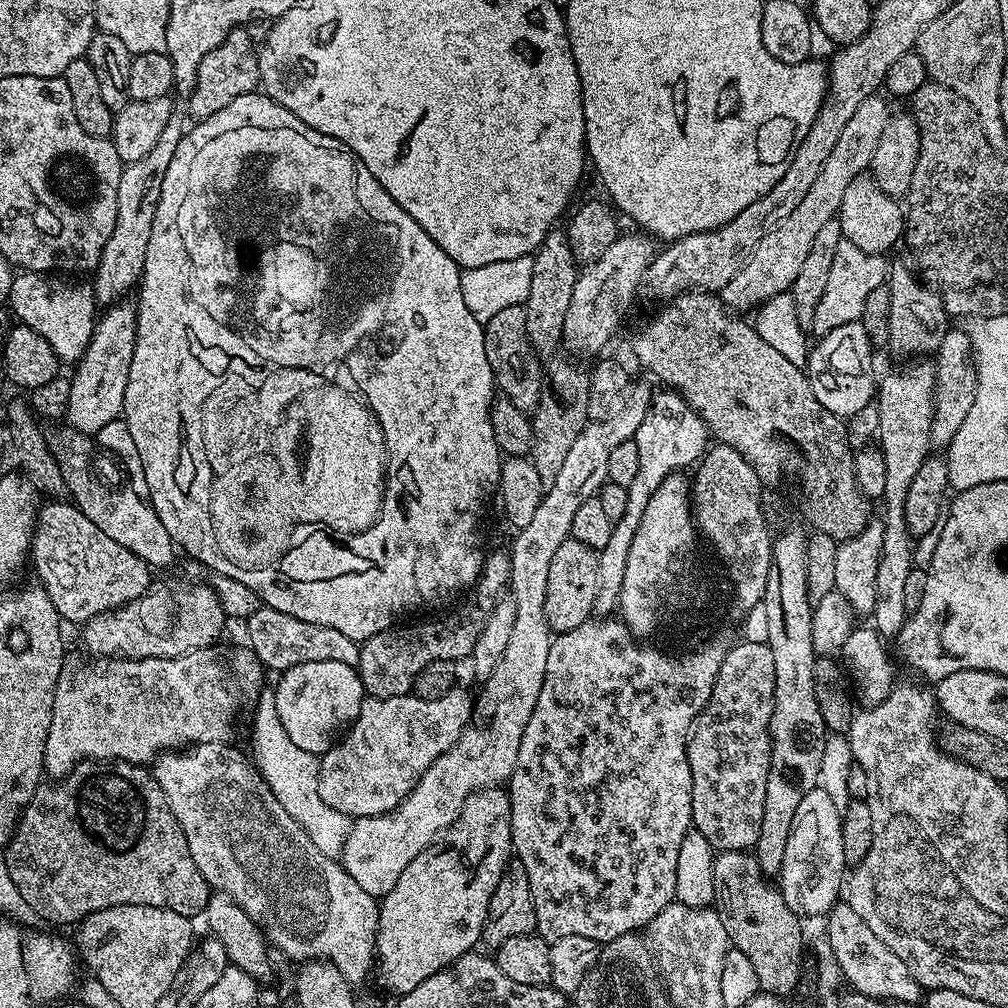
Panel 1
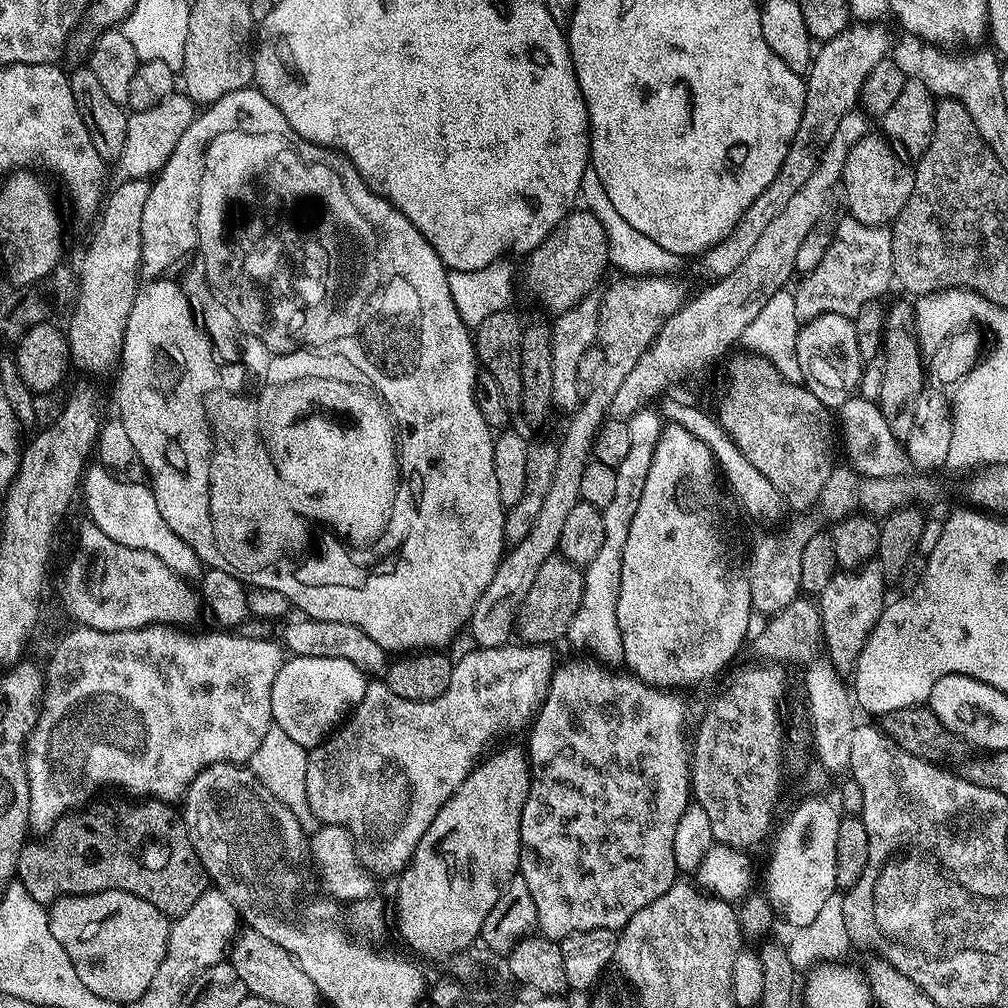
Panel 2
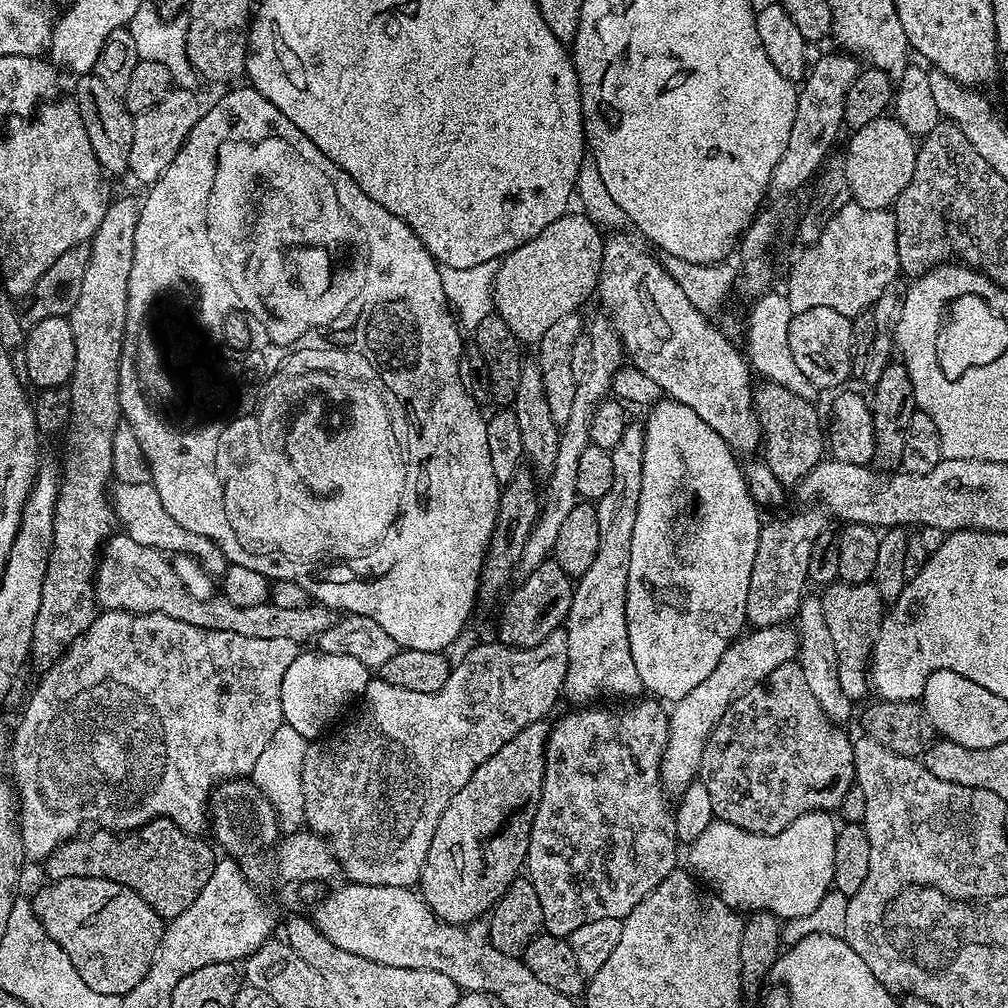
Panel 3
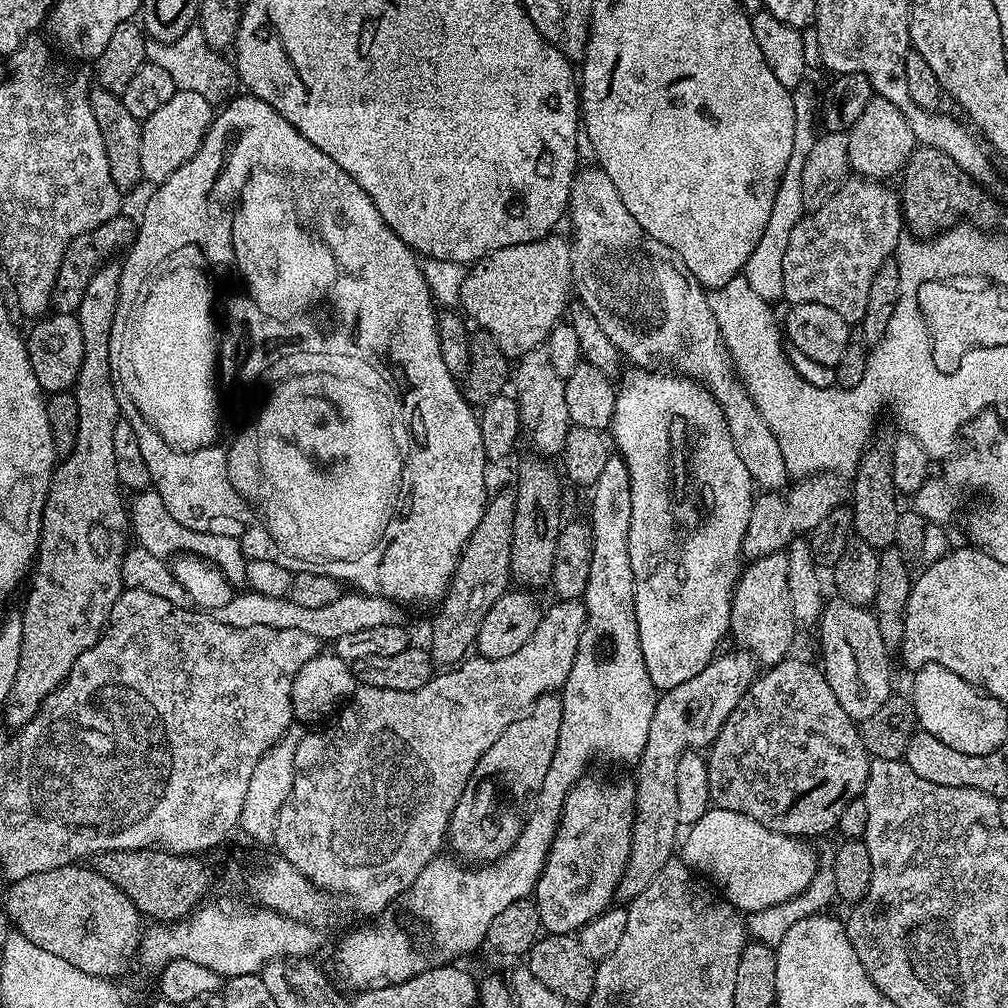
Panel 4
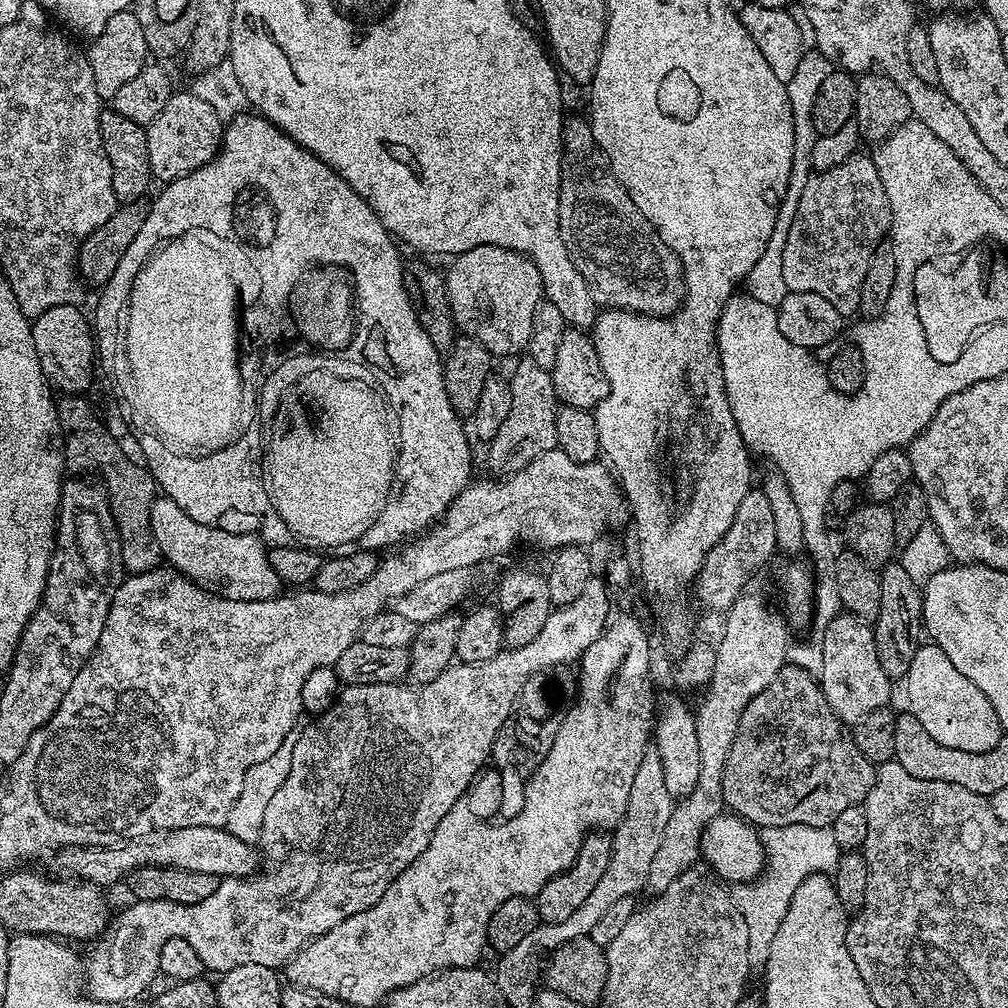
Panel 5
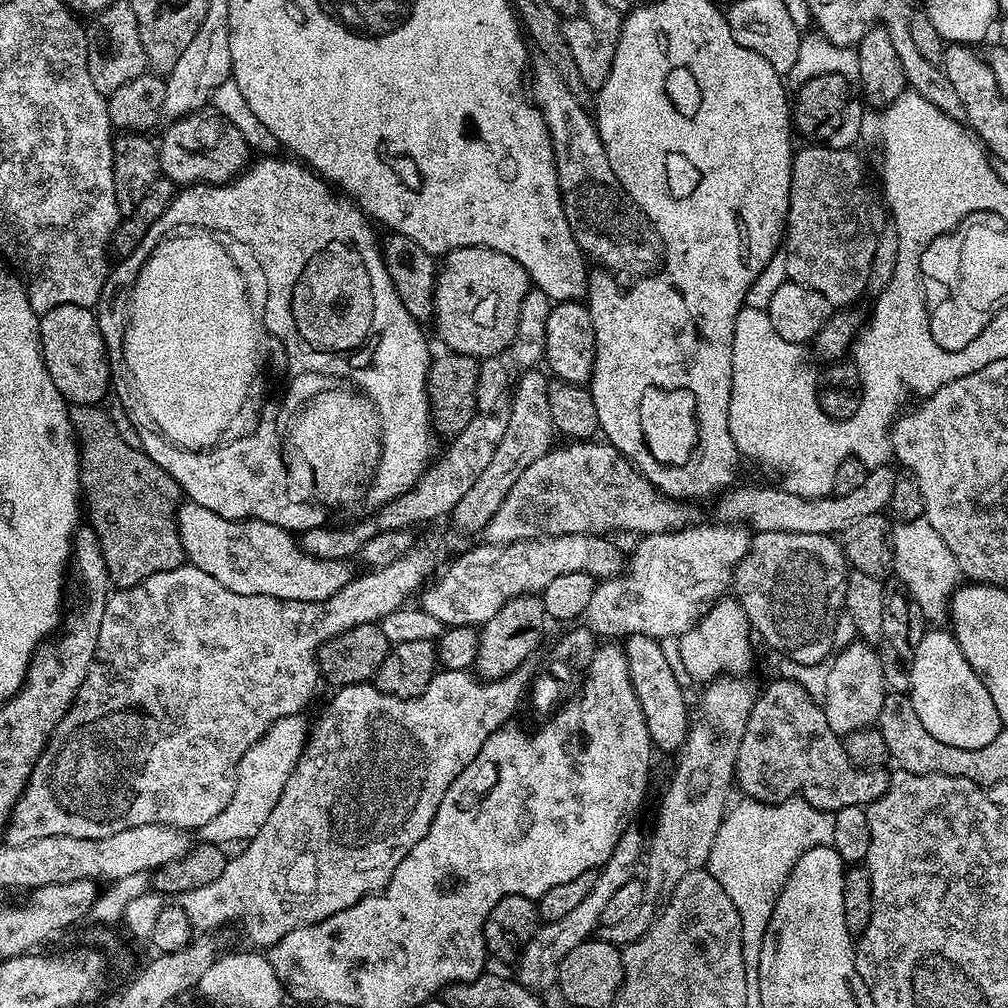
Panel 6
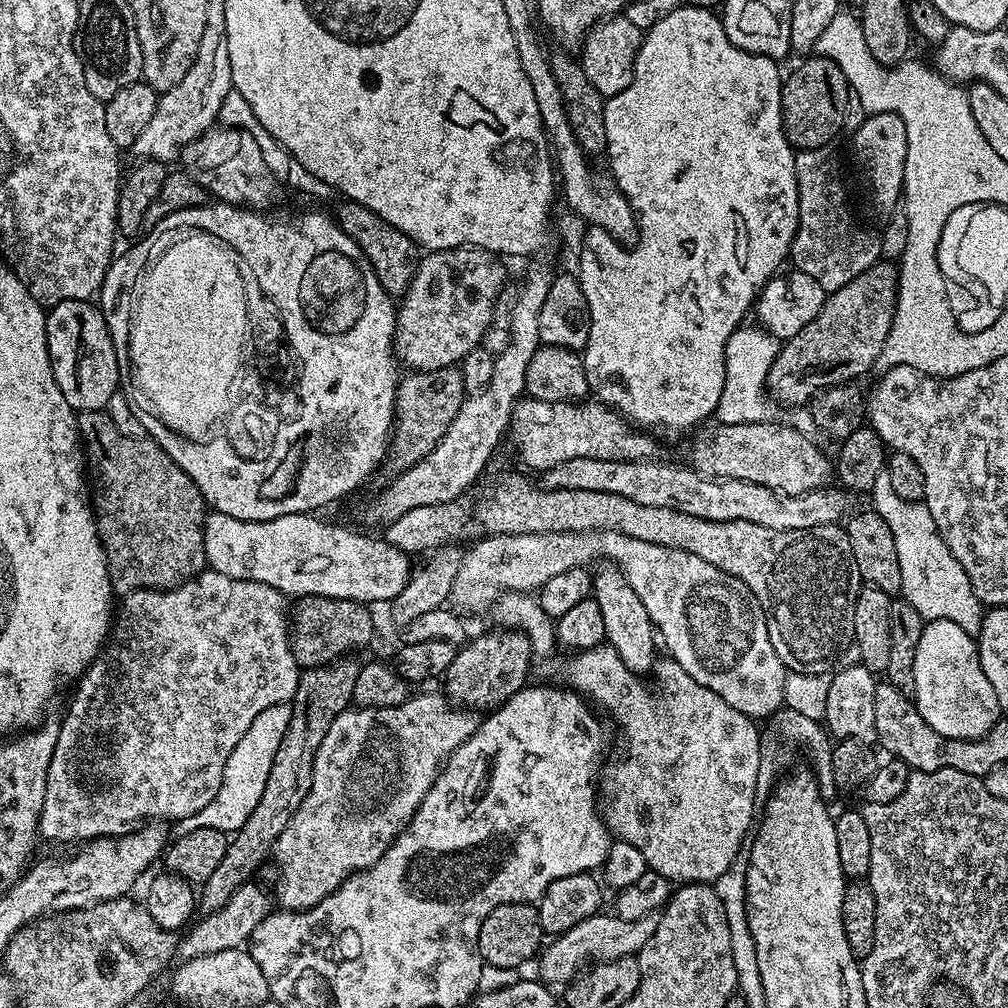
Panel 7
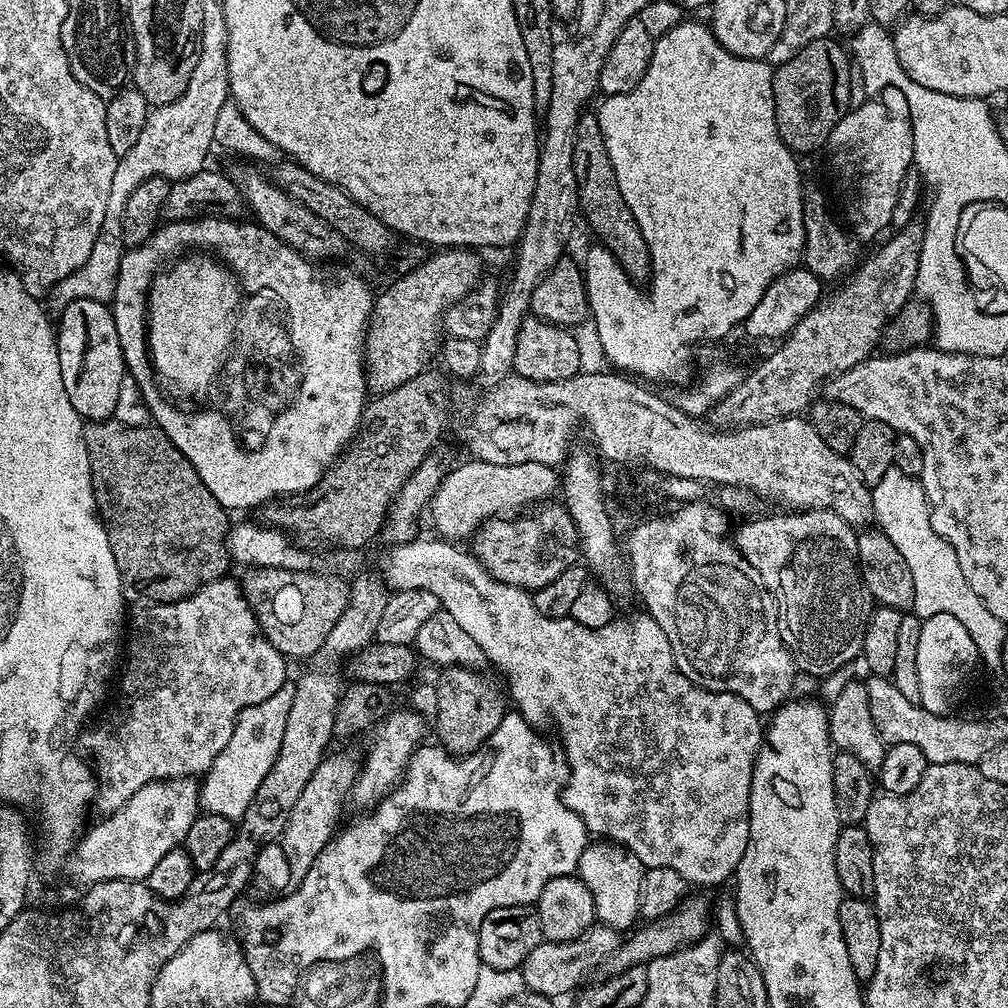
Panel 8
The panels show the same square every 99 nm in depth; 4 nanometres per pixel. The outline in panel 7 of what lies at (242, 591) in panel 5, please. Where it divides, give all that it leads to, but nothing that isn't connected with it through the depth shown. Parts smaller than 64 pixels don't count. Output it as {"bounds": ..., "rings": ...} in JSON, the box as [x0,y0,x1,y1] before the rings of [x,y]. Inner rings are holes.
{"bounds":[204,510,409,602],"rings":[[[215,510],[209,511],[204,517],[204,553],[208,559],[207,567],[218,574],[226,574],[226,578],[262,582],[284,593],[288,598],[321,596],[335,600],[391,602],[408,583],[409,557],[382,538],[371,540],[370,537],[359,536],[358,533],[351,532],[340,524],[327,524],[318,517],[319,515],[306,512],[302,514],[283,512],[280,517],[266,521],[242,521],[240,518],[230,518]]]}

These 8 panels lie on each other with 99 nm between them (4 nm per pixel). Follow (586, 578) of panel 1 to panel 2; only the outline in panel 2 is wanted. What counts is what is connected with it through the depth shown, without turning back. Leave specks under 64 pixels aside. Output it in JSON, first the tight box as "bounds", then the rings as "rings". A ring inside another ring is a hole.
{"bounds":[518,554,584,645],"rings":[[[553,554],[538,566],[538,574],[534,574],[534,586],[530,586],[530,594],[526,594],[526,602],[520,607],[518,621],[518,636],[521,641],[529,645],[543,644],[555,645],[555,640],[564,640],[568,635],[570,622],[574,622],[574,616],[578,614],[578,606],[582,602],[584,593],[584,574],[581,565],[572,564],[571,561],[559,554]]]}

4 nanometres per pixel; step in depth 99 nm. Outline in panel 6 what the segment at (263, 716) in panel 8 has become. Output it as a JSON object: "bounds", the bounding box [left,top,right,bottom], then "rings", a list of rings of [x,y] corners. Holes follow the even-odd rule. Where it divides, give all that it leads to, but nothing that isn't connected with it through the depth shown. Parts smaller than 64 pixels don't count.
{"bounds":[198,715,310,845],"rings":[[[303,715],[278,718],[268,727],[266,734],[262,734],[262,738],[258,738],[258,742],[254,742],[254,746],[250,746],[246,754],[242,754],[242,762],[238,762],[234,798],[230,798],[226,810],[222,810],[218,818],[206,822],[206,826],[198,829],[199,839],[203,843],[239,845],[252,840],[254,834],[262,830],[266,818],[270,818],[270,810],[278,806],[278,798],[282,798],[282,790],[290,774],[296,769],[298,758],[304,753],[305,744],[308,743],[310,724],[304,719]]]}

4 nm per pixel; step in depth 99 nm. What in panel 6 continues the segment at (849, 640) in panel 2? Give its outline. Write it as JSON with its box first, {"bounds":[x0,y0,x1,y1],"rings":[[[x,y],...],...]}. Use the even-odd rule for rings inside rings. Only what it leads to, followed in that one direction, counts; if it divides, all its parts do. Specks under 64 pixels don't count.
{"bounds":[822,642,886,738],"rings":[[[855,642],[835,653],[831,661],[830,678],[822,697],[822,707],[826,720],[834,734],[845,738],[854,731],[871,728],[880,719],[882,702],[886,695],[884,671],[879,651],[871,644]]]}

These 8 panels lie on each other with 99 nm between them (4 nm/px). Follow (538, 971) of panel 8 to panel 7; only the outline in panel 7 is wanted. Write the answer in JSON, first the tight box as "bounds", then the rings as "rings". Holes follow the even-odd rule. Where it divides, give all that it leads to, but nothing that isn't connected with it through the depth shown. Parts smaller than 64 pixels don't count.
{"bounds":[539,914,659,986],"rings":[[[597,914],[578,922],[570,930],[566,930],[561,936],[555,937],[539,953],[540,960],[539,979],[549,986],[567,985],[577,974],[589,967],[593,962],[613,960],[623,956],[636,956],[646,942],[650,942],[654,930],[658,930],[659,915],[643,916],[642,918],[618,918],[615,914]]]}

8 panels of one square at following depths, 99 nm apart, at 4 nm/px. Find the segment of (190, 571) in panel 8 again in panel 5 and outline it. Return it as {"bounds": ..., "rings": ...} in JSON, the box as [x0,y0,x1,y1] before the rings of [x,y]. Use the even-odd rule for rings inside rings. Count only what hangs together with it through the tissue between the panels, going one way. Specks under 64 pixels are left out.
{"bounds":[56,394,162,574],"rings":[[[64,394],[56,400],[58,426],[64,439],[65,469],[72,474],[95,474],[103,484],[118,526],[125,569],[132,574],[159,569],[162,564],[160,547],[150,530],[150,510],[158,495],[156,480],[143,463],[127,455],[109,434],[107,423],[92,413],[88,398],[84,394]]]}

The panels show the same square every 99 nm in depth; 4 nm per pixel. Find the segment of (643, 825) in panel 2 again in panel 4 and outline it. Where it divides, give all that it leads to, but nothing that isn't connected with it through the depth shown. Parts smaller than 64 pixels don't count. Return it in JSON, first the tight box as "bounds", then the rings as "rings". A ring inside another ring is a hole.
{"bounds":[534,775,636,936],"rings":[[[592,775],[581,776],[568,791],[554,842],[536,883],[534,903],[540,915],[540,927],[553,936],[579,933],[586,922],[609,908],[630,858],[636,781],[603,780]]]}

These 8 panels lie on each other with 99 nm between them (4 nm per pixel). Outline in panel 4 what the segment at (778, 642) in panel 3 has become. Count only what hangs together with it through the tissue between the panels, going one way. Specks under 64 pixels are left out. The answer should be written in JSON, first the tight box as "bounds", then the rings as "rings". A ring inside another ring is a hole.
{"bounds":[616,651,757,902],"rings":[[[733,651],[725,656],[717,655],[699,674],[694,674],[694,678],[682,682],[682,686],[659,693],[654,718],[650,718],[646,750],[642,750],[634,768],[636,817],[632,827],[630,858],[616,888],[616,896],[624,899],[621,901],[630,902],[642,894],[658,870],[662,870],[662,866],[666,866],[677,851],[678,837],[682,832],[678,822],[678,762],[686,750],[704,750],[715,742],[729,714],[757,679],[757,661],[747,651]]]}

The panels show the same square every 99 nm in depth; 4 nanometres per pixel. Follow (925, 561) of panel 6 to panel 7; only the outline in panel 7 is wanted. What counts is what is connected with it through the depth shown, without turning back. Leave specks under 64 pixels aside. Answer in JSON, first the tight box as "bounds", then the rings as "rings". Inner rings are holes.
{"bounds":[870,470,984,634],"rings":[[[887,470],[879,472],[874,478],[874,486],[870,493],[871,507],[890,526],[890,534],[894,534],[894,547],[898,549],[898,566],[902,566],[902,598],[920,617],[925,620],[949,620],[958,622],[962,630],[976,634],[980,631],[980,623],[984,620],[984,612],[980,599],[970,586],[970,578],[966,578],[966,570],[950,554],[927,504],[907,501],[894,492]]]}

